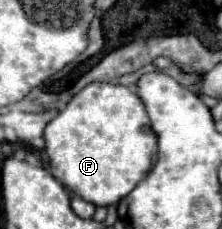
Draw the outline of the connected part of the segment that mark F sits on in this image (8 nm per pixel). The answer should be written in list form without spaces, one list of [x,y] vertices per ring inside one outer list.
[[[90,83],[44,129],[50,173],[96,207],[116,205],[150,171],[158,143],[142,99],[124,85]]]

